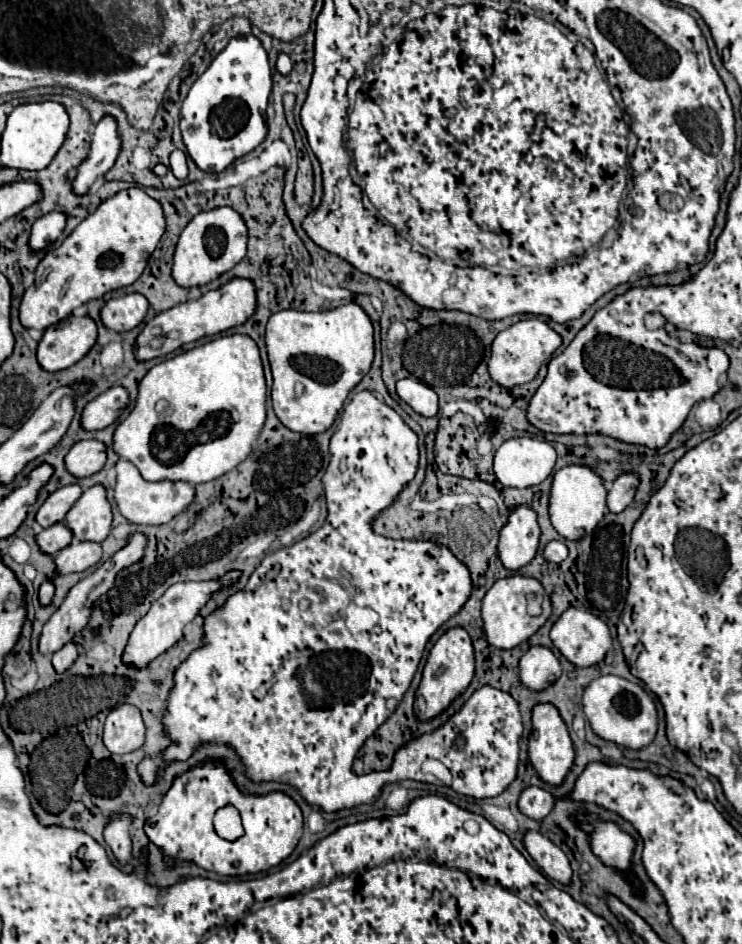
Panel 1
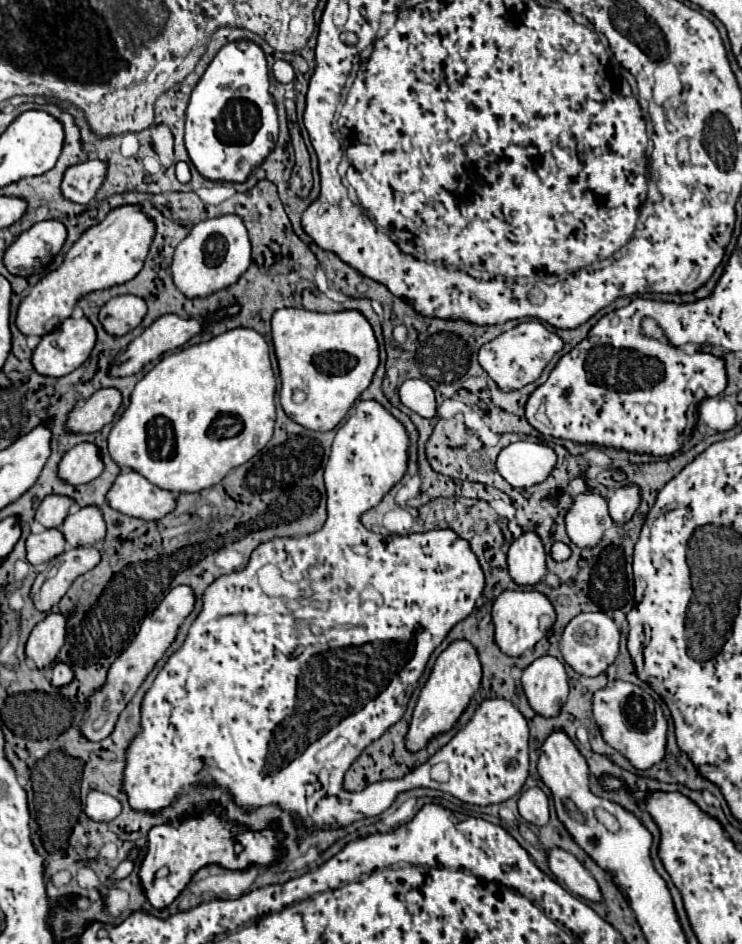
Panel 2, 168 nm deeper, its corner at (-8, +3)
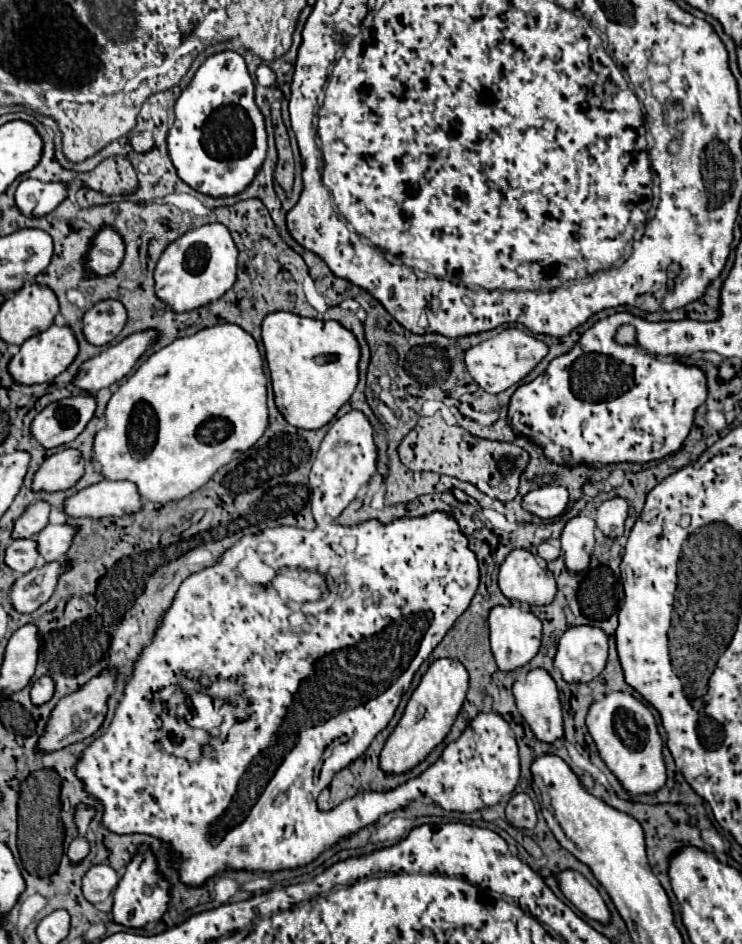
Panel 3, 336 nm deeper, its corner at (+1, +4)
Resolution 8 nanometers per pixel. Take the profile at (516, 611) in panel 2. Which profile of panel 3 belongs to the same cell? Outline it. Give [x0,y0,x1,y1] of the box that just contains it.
[489,604,541,672]

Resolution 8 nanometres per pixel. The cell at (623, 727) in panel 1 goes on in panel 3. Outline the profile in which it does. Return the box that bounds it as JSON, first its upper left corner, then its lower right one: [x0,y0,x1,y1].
[587,692,667,796]

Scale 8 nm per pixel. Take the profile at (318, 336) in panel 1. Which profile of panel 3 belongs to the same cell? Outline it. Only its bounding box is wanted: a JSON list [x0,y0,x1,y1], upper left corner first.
[263,312,359,430]

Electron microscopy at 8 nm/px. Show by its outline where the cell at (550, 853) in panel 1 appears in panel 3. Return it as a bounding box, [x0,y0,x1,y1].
[557,870,611,924]

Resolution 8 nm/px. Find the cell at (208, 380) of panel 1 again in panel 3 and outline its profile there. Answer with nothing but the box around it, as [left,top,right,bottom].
[93,324,267,502]

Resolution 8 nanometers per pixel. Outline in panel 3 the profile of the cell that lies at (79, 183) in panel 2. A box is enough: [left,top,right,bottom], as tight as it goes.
[15,178,67,218]

